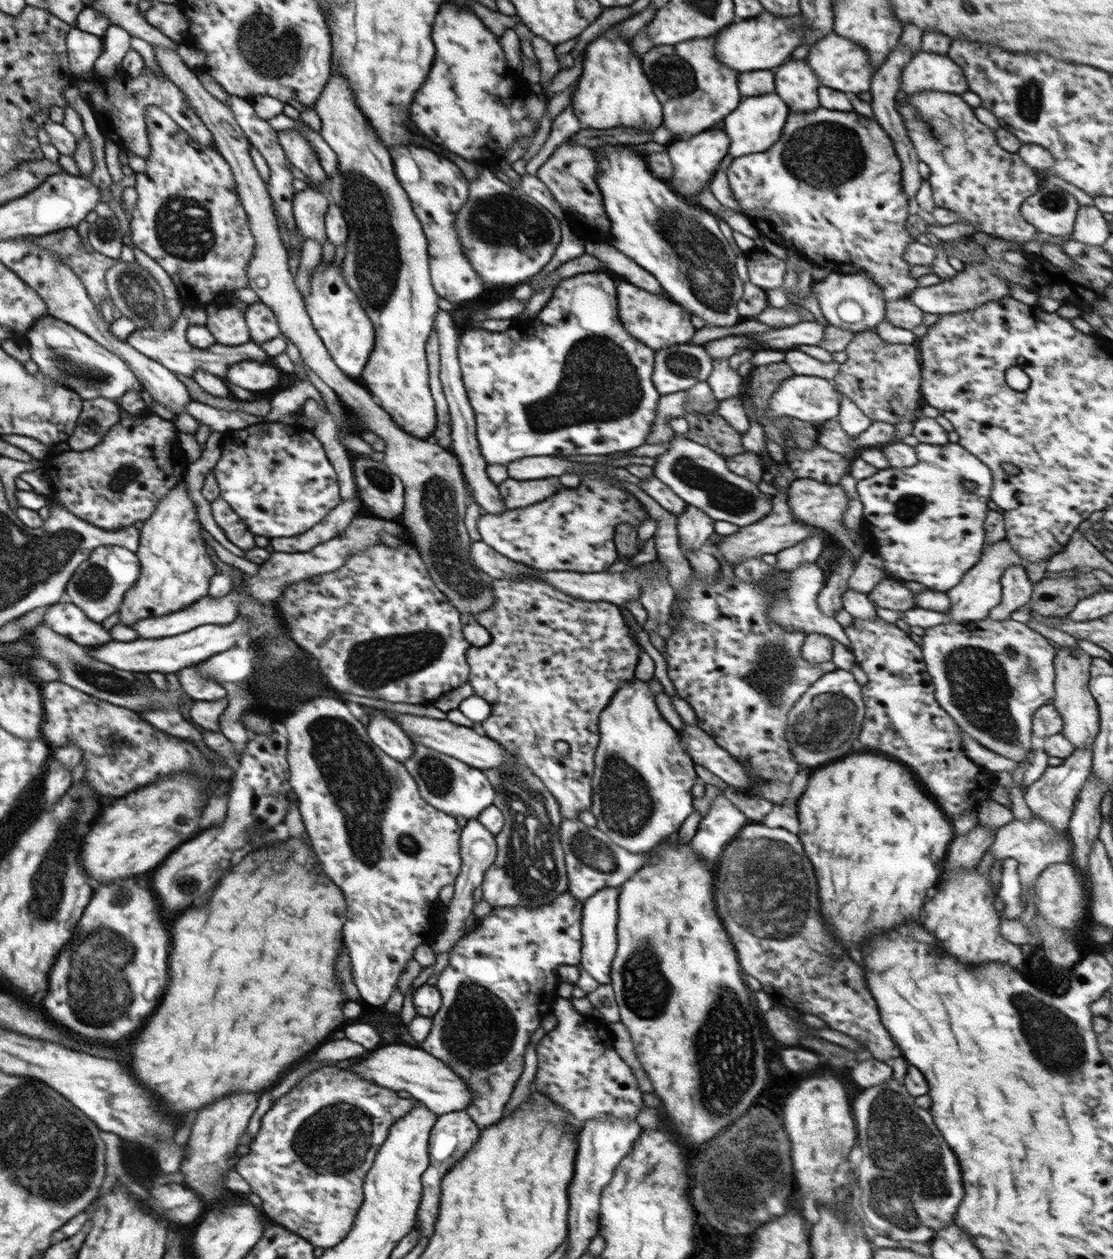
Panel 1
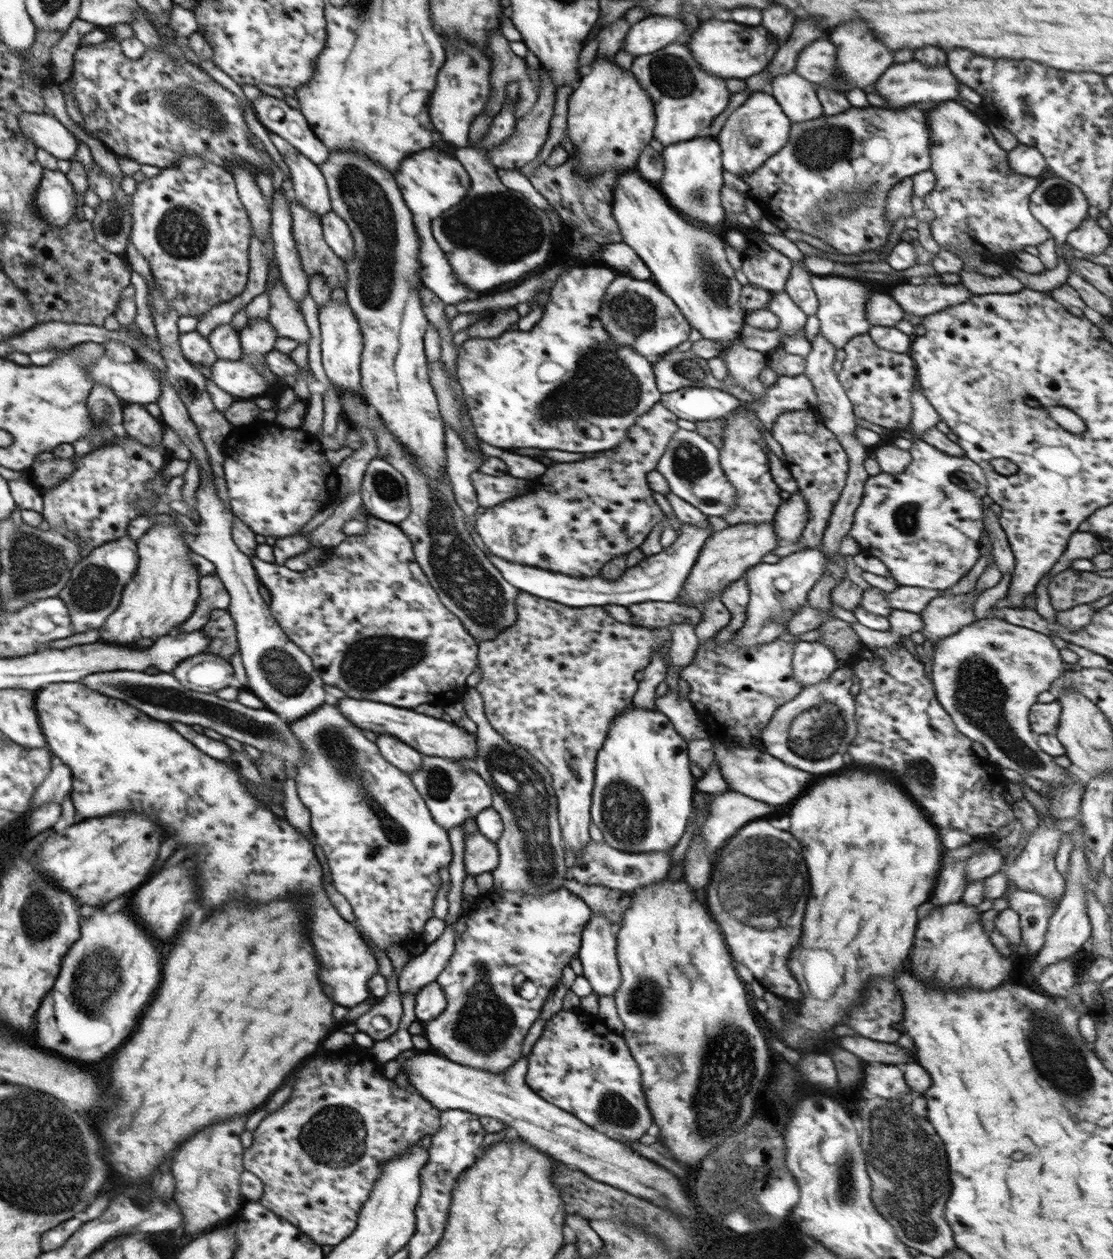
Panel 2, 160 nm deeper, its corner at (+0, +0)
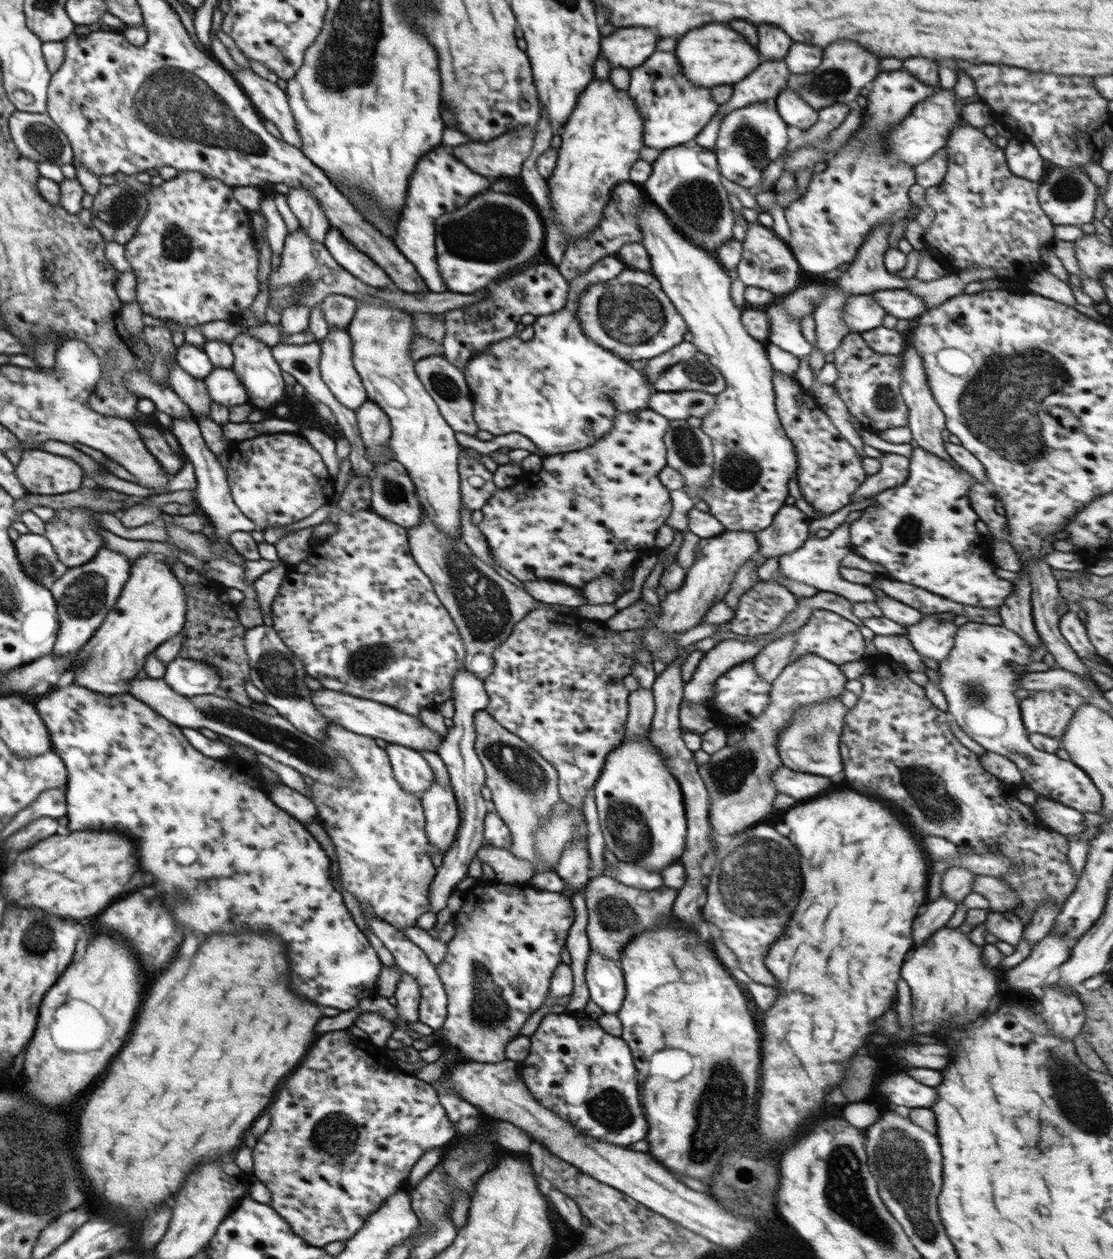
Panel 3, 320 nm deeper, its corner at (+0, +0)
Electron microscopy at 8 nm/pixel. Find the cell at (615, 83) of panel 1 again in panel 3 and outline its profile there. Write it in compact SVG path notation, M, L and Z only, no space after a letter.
M593 78L584 92L581 92L578 104L563 128L562 143L557 149L556 166L547 179L548 196L555 212L555 223L567 242L589 236L603 219L603 210L611 199L612 189L620 183L629 181L631 168L640 159L640 150L644 148L643 128L643 116L639 113L635 100L632 100L628 91L618 90L609 78Z

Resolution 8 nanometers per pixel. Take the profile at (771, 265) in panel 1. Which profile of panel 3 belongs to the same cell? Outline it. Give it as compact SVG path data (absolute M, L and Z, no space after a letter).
M759 223L746 225L746 234L742 242L740 262L737 264L738 278L746 287L756 287L773 292L779 297L792 293L799 286L800 268L789 245L776 233Z

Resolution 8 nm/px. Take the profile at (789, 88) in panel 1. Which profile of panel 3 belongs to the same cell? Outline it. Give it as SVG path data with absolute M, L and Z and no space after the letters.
M790 88L782 89L775 98L777 111L788 126L796 126L803 131L816 124L819 111L794 94Z

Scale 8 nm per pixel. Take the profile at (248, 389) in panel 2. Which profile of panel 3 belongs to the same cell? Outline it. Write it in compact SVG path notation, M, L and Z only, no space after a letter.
M214 368L203 379L208 389L208 395L212 403L234 407L249 403L248 393L239 381L239 376L233 371L234 368Z

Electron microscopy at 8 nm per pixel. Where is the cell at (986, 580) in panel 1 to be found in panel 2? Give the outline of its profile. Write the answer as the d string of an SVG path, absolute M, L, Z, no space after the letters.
M982 592L972 596L972 601L967 601L968 593L933 598L928 606L919 612L923 622L921 633L925 640L934 644L976 621L973 603Z

